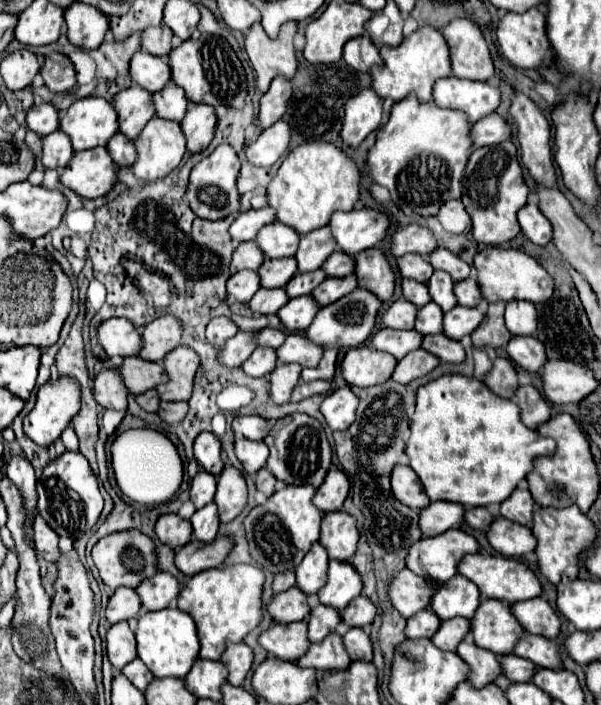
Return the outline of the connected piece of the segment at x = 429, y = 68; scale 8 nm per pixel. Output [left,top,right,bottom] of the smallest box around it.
[372,25,452,103]

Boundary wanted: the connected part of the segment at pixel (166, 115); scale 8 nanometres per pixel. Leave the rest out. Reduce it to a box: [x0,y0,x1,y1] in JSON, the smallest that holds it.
[154,83,188,121]

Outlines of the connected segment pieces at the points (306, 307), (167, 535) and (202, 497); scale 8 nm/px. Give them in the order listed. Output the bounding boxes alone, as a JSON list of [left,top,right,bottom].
[[278,295,320,331],[156,513,192,547],[190,471,216,509]]

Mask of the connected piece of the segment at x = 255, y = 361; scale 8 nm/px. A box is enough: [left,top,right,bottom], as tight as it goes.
[242,347,276,377]

